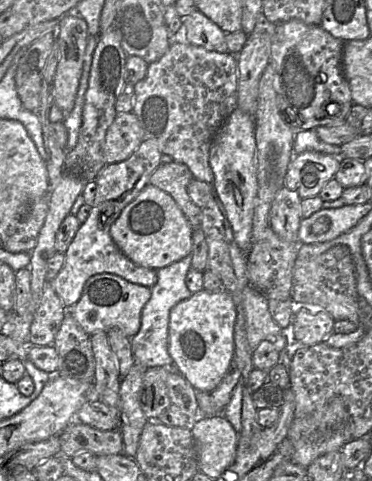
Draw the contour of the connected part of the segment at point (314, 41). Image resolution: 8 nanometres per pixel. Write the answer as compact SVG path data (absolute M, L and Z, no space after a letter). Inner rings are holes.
M300 20L276 24L270 50L270 63L276 71L274 89L279 95L279 112L295 133L346 123L354 102L342 70L343 46L344 41L332 36L321 25L307 25ZM331 102L340 106L337 115L329 114L333 110L326 109Z

